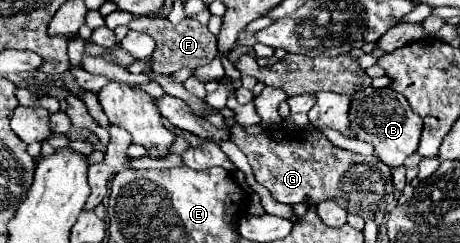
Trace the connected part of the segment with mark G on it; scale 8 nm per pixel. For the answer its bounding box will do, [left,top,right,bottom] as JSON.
[230,124,394,220]

